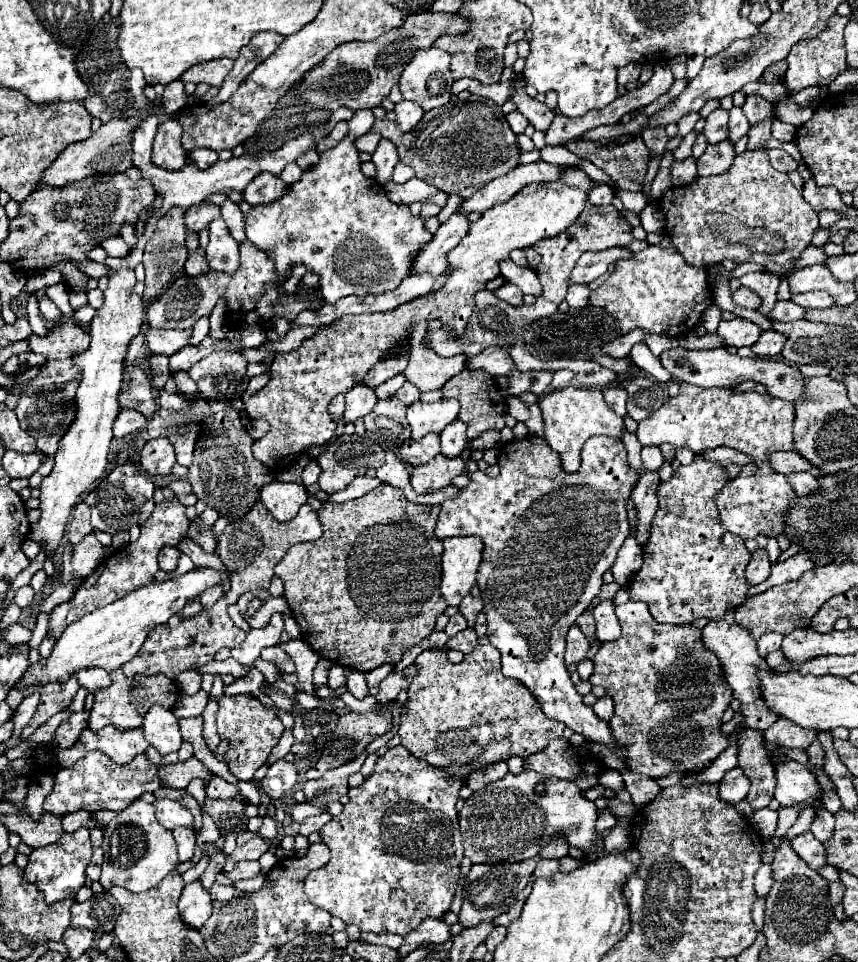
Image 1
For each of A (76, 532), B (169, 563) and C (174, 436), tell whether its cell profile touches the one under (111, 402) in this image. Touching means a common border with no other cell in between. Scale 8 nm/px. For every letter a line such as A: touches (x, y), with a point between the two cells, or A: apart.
A: touches (70, 518)
B: apart
C: apart

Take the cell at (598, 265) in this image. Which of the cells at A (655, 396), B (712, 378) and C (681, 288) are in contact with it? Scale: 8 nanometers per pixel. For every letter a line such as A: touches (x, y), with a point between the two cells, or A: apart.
A: apart
B: apart
C: touches (623, 258)

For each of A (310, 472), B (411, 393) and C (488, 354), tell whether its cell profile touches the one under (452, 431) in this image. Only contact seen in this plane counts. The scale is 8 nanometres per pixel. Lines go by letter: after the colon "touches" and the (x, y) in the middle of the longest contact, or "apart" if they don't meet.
A: apart
B: apart
C: apart

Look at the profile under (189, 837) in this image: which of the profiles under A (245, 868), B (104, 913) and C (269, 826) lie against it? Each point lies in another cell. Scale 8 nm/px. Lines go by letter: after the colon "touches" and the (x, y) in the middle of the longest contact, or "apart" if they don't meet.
A: apart
B: apart
C: apart

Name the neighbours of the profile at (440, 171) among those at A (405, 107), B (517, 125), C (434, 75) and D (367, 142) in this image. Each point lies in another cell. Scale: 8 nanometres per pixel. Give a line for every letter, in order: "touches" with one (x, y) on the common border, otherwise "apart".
A: touches (410, 129)
B: touches (509, 126)
C: touches (438, 106)
D: touches (378, 133)

